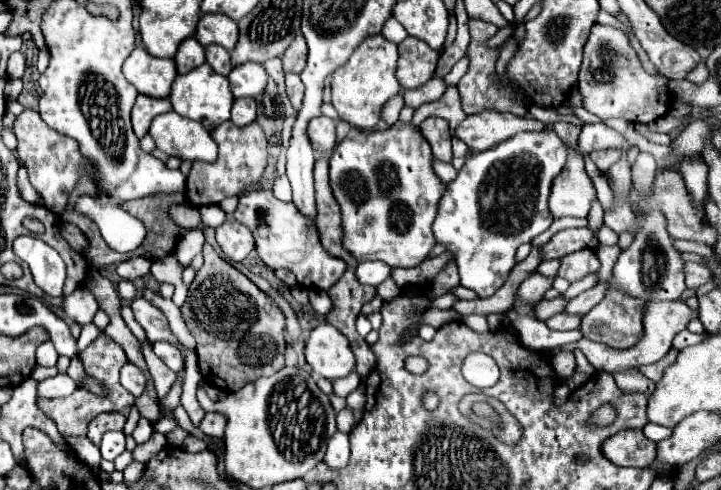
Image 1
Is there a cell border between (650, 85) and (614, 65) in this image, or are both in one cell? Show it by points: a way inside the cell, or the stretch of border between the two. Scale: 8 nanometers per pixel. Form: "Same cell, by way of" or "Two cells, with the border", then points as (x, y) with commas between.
Same cell, by way of (647, 88)

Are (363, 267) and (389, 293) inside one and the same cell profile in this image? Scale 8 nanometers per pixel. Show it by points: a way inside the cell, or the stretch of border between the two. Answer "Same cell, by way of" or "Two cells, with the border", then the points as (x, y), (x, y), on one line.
Two cells, with the border (377, 287), (380, 284), (382, 284), (384, 280), (387, 280), (389, 277), (391, 277)

